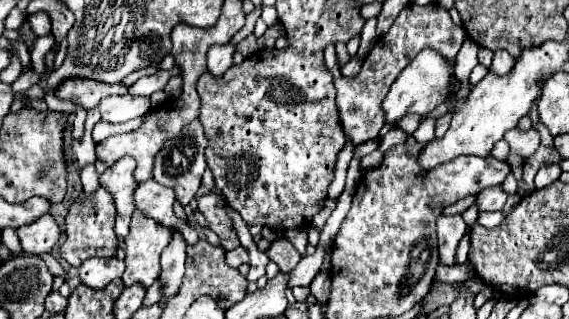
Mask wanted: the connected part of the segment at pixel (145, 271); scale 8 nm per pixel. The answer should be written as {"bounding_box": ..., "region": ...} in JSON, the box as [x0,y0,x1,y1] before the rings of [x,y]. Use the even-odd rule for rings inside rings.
{"bounding_box":[123,211,171,287],"region":[[[141,211],[133,213],[129,235],[125,237],[125,273],[123,281],[125,285],[141,283],[145,287],[151,287],[153,281],[161,273],[159,257],[171,241],[171,229],[157,223],[155,219],[143,215]]]}

